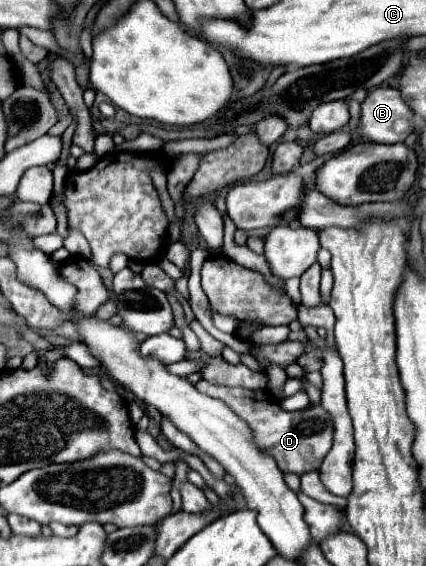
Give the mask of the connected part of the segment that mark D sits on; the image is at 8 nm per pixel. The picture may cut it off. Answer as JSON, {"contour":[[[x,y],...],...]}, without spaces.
{"contour":[[[207,381],[195,383],[197,391],[203,391],[209,397],[223,401],[231,411],[235,411],[251,429],[253,443],[265,453],[271,455],[283,473],[297,473],[303,475],[307,471],[319,469],[325,455],[333,445],[333,423],[327,417],[327,411],[321,407],[307,407],[303,411],[283,411],[275,399],[263,395],[263,389],[247,391],[241,387],[219,387]]]}

